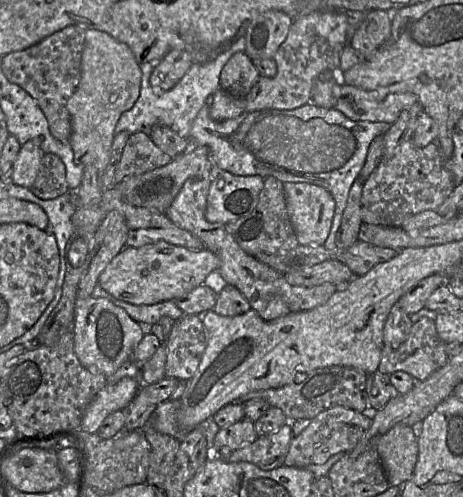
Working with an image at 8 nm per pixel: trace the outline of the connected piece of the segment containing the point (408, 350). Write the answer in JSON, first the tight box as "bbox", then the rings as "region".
{"bbox":[377,317,447,382],"region":[[[421,317],[413,323],[406,341],[397,349],[387,345],[383,346],[377,371],[388,375],[403,371],[411,375],[417,382],[422,382],[443,367],[447,361],[445,343],[440,339],[434,321],[427,317]]]}

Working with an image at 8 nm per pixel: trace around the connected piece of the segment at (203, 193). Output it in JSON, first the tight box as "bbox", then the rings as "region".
{"bbox":[165,178,339,321],"region":[[[189,178],[183,184],[181,190],[165,211],[165,215],[180,228],[189,231],[198,237],[204,248],[213,252],[220,259],[219,272],[226,284],[232,285],[243,294],[261,319],[264,321],[272,321],[290,313],[308,311],[326,303],[330,297],[339,289],[332,283],[324,283],[313,287],[293,286],[289,284],[285,276],[266,264],[261,263],[255,257],[247,254],[236,242],[233,236],[226,230],[224,224],[212,223],[206,219],[206,203],[209,193],[211,179],[209,178]]]}

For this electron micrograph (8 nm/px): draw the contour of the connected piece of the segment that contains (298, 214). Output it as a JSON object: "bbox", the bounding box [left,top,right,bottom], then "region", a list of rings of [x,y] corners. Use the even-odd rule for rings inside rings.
{"bbox":[284,184,336,246],"region":[[[284,184],[286,208],[299,245],[320,246],[326,242],[336,203],[325,188],[309,184]]]}

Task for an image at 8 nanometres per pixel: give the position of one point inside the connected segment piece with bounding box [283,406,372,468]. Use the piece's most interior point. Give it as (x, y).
(336, 430)

